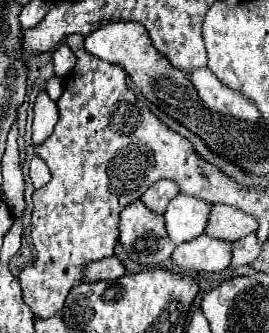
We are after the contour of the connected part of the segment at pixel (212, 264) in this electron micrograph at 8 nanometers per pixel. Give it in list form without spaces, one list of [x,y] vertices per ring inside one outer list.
[[[208,234],[178,244],[172,254],[174,264],[194,272],[222,272],[232,262],[232,242],[216,240]]]

